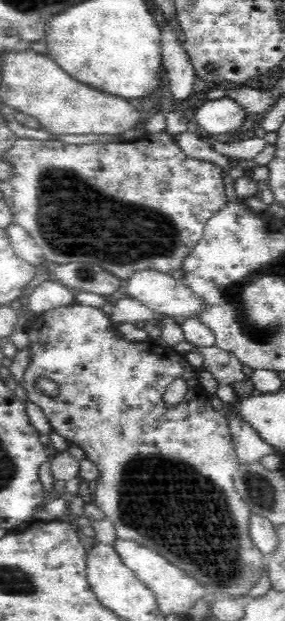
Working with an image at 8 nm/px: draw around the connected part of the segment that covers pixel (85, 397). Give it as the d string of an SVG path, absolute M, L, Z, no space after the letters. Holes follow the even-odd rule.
M72 303L70 305L60 305L54 307L50 311L42 315L37 315L33 324L26 328L29 335L29 349L31 358L28 366L23 374L22 385L27 393L28 403L41 407L44 415L46 415L52 431L61 435L69 445L79 446L84 450L85 457L92 460L100 470L100 475L96 484L95 504L104 512L104 517L110 520L117 533L117 537L121 540L132 540L138 545L148 547L152 551L158 551L162 557L168 561L172 561L174 565L180 565L180 569L185 570L192 577L198 578L200 583L206 586L208 592L214 592L218 597L233 598L236 600L242 595L246 595L254 583L258 583L260 579L267 575L264 565L264 557L266 556L252 542L248 529L250 529L250 517L253 514L250 506L242 500L242 496L238 494L236 486L234 486L234 471L239 461L236 457L236 449L233 443L232 432L230 432L229 415L216 411L210 402L210 396L204 390L202 384L198 380L199 370L190 366L186 361L185 355L174 350L173 347L163 347L152 341L133 342L126 338L116 337L116 326L110 320L110 317L101 309L90 307L90 305L79 305ZM40 377L46 377L50 381L54 381L58 386L58 395L54 397L45 395L40 389L36 388L36 381ZM176 379L188 380L188 389L183 401L175 406L166 407L162 401L162 395L166 393L166 389L172 385L172 381Z

